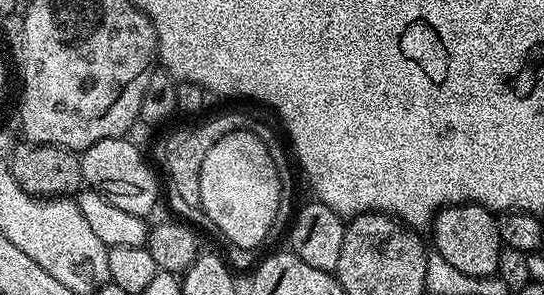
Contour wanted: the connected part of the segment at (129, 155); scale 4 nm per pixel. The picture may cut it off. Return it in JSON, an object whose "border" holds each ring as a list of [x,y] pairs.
{"border":[[[114,136],[83,149],[79,156],[84,185],[92,192],[100,192],[113,206],[125,210],[125,214],[150,217],[155,203],[161,200],[161,184],[154,167],[147,165],[143,152],[131,138]]]}

